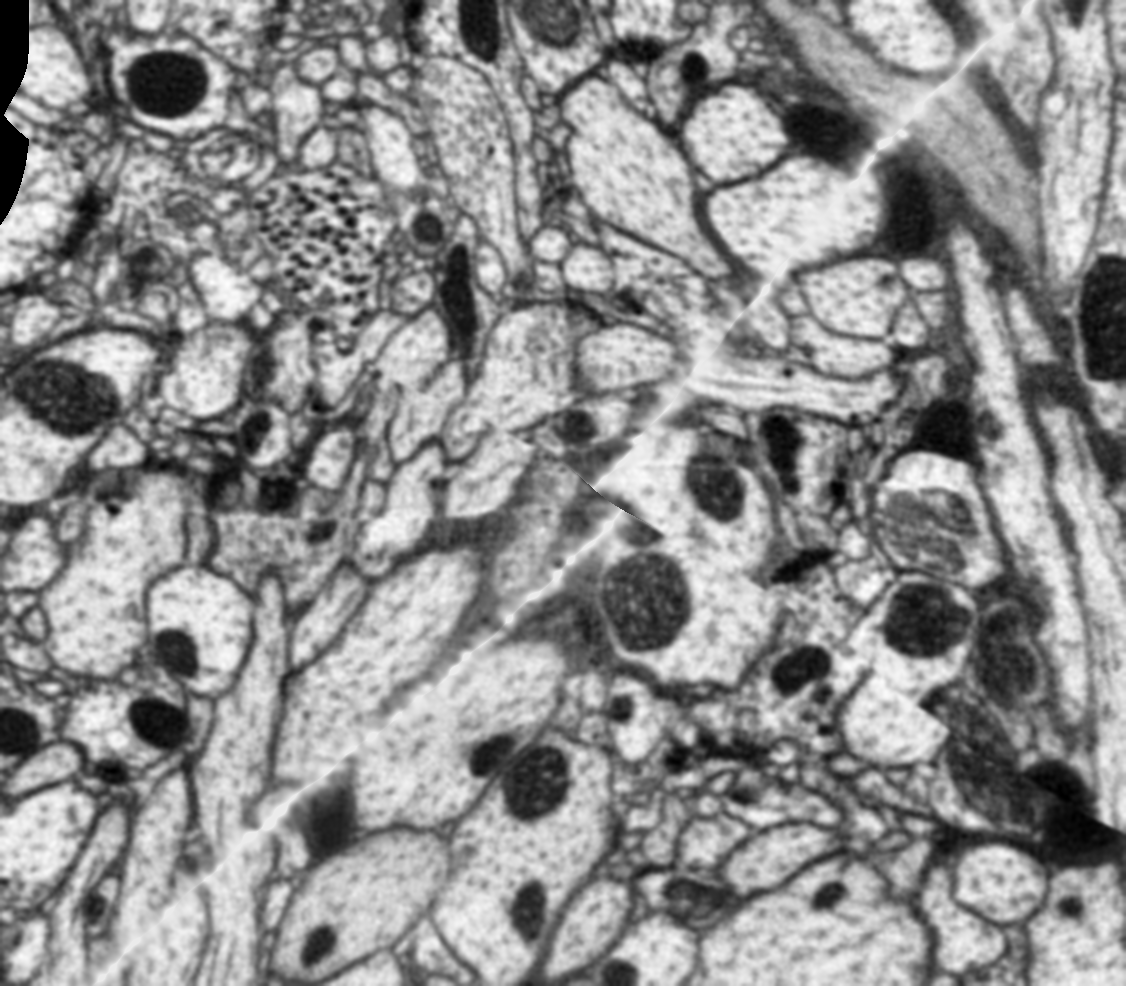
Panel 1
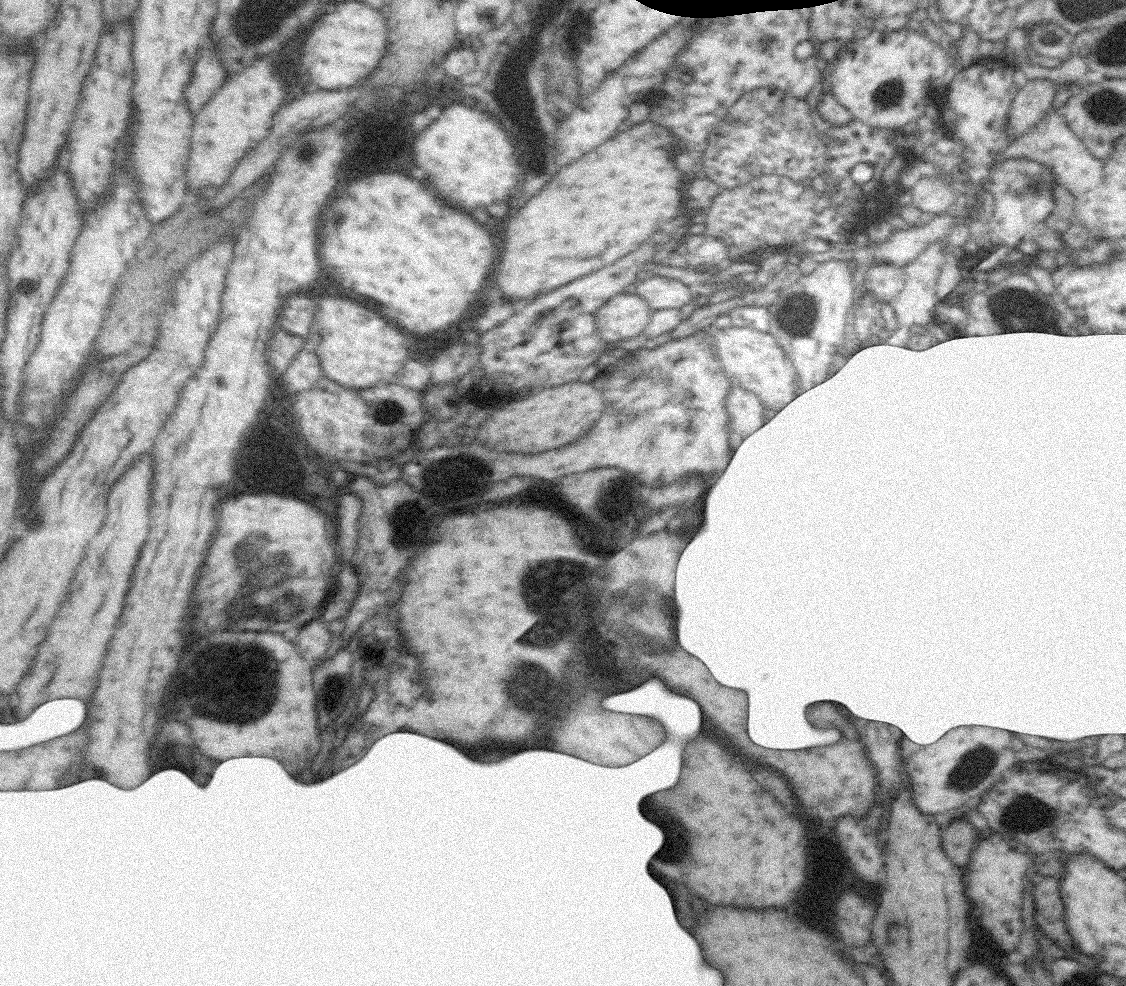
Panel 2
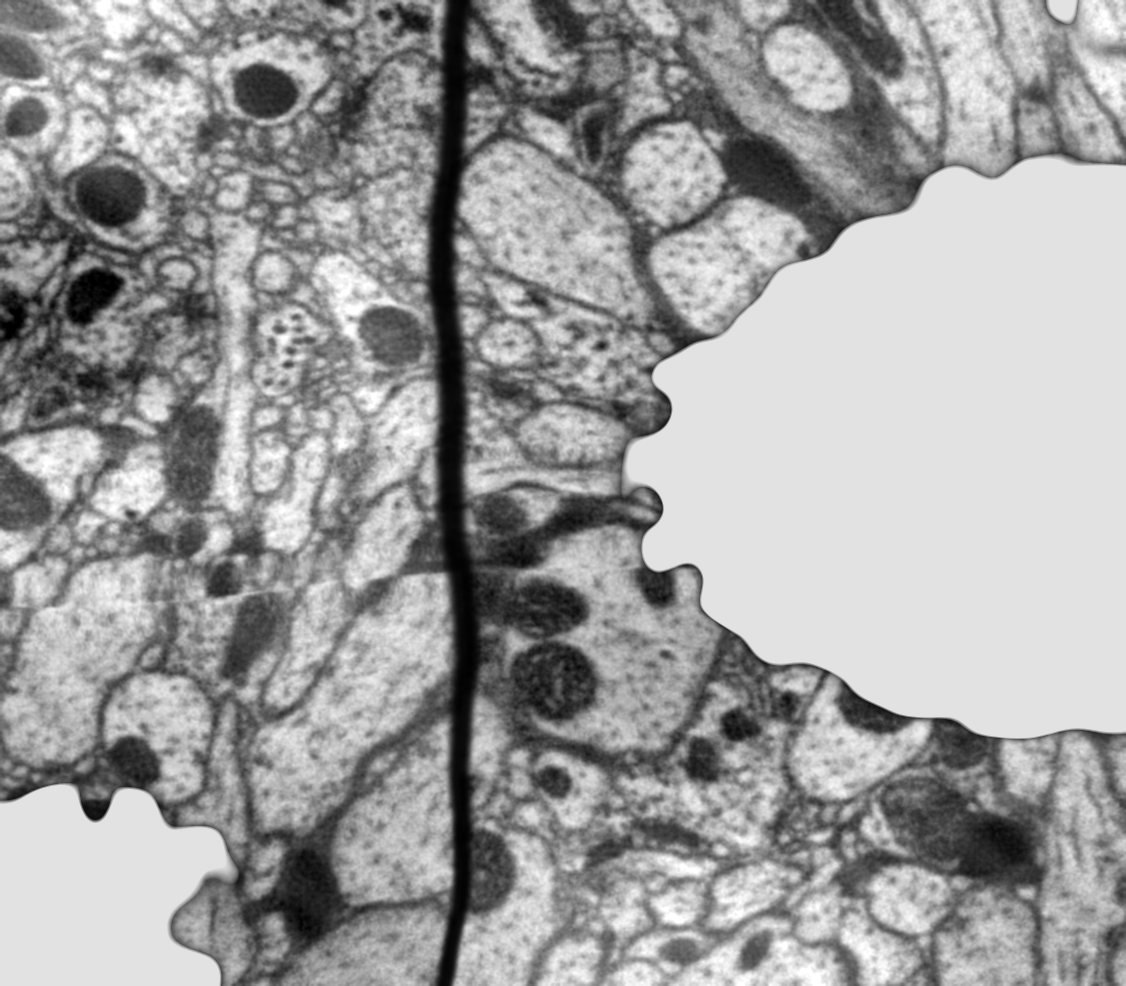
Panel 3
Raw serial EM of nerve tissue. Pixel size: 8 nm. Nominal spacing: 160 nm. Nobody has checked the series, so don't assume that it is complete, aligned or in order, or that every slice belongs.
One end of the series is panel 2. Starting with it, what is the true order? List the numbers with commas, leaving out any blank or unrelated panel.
2, 3, 1

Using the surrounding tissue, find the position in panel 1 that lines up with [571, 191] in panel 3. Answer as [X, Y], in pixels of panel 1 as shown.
[637, 132]

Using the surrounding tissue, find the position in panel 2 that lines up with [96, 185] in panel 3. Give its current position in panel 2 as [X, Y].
[1044, 175]

